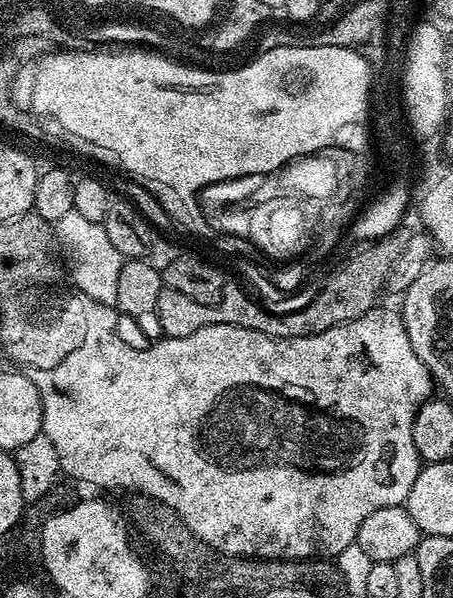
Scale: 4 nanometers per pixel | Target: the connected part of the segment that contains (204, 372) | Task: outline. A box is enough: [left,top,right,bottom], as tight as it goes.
[28,305,435,560]

